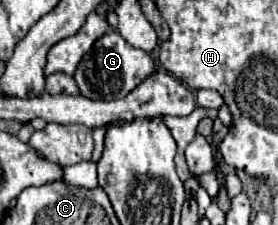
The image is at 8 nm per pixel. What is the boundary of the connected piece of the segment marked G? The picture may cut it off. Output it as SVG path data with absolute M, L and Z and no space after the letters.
M108 30L100 40L94 42L92 50L82 58L74 80L80 88L80 94L90 100L116 100L128 96L128 92L142 84L152 72L154 60L148 52L130 46L118 32Z

